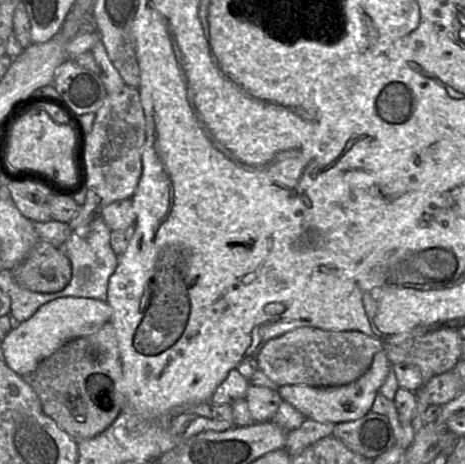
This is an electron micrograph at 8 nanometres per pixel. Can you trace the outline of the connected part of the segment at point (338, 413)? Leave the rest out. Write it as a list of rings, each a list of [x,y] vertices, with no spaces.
[[[384,350],[378,351],[369,369],[355,381],[334,387],[312,387],[307,385],[285,385],[278,387],[278,394],[282,401],[290,403],[307,419],[317,422],[331,422],[334,424],[359,419],[371,411],[374,399],[389,374],[392,363]]]

